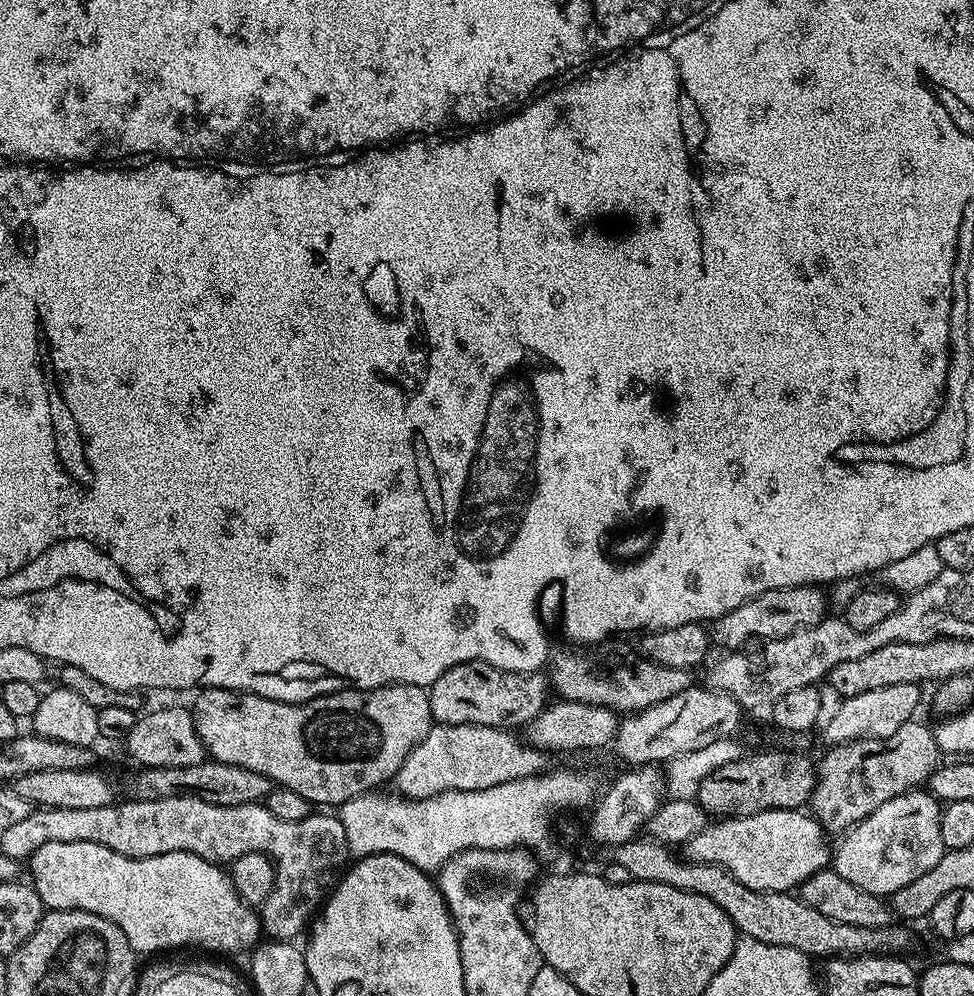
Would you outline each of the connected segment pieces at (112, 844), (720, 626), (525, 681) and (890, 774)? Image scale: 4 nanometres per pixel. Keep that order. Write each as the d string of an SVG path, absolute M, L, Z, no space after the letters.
M193 796L161 800L127 799L121 804L113 802L106 806L92 806L90 810L68 808L68 814L58 816L64 816L64 820L92 818L94 838L98 838L98 844L129 856L131 860L189 852L224 866L247 852L264 853L275 865L276 880L262 905L262 928L277 941L295 941L295 936L313 923L350 864L346 830L342 830L342 822L336 814L311 814L301 821L283 821L260 802L218 806Z
M805 586L803 588L775 588L766 590L722 614L717 620L711 621L710 640L716 644L720 650L735 650L751 645L753 642L762 640L777 640L787 638L800 628L809 628L812 624L818 624L825 619L827 608L830 608L829 601L826 599L819 587Z
M483 662L454 666L427 689L436 724L481 724L505 730L527 726L549 703L548 692L550 696L550 680L543 671L504 672Z
M919 719L908 720L898 730L889 736L878 736L867 740L852 740L849 744L838 744L829 747L828 753L818 760L818 775L816 789L812 791L810 801L811 811L814 813L824 831L829 834L847 833L862 823L882 802L890 802L890 798L901 796L904 792L919 789L936 771L942 760L942 753L936 733L931 727L919 724Z

